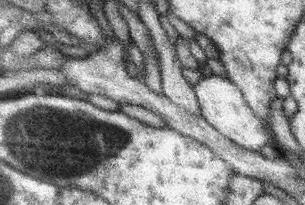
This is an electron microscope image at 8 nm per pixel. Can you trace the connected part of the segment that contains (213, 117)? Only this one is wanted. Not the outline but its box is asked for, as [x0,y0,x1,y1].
[194,75,273,153]

